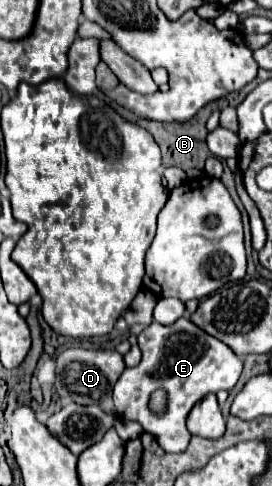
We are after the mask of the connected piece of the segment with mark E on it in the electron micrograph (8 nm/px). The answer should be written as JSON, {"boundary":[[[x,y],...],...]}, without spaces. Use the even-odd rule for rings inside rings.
{"boundary":[[[181,318],[169,326],[163,326],[159,322],[153,322],[151,326],[147,326],[141,334],[139,334],[139,348],[143,352],[143,358],[139,362],[139,366],[135,368],[127,368],[121,378],[117,380],[115,388],[113,388],[113,402],[115,402],[115,412],[123,418],[129,420],[137,420],[145,432],[151,432],[157,438],[159,445],[169,453],[183,453],[189,446],[189,430],[185,428],[185,418],[189,414],[189,410],[209,392],[217,394],[219,390],[231,390],[237,380],[239,374],[243,370],[243,362],[239,360],[239,356],[221,340],[213,338],[211,334],[203,332],[201,328],[197,328],[189,318]],[[157,388],[163,388],[169,394],[169,410],[165,416],[155,416],[149,412],[147,408],[147,400],[149,394],[155,392]]]}

